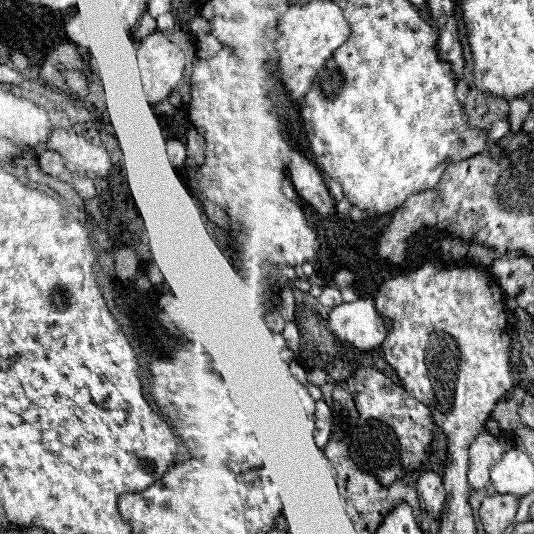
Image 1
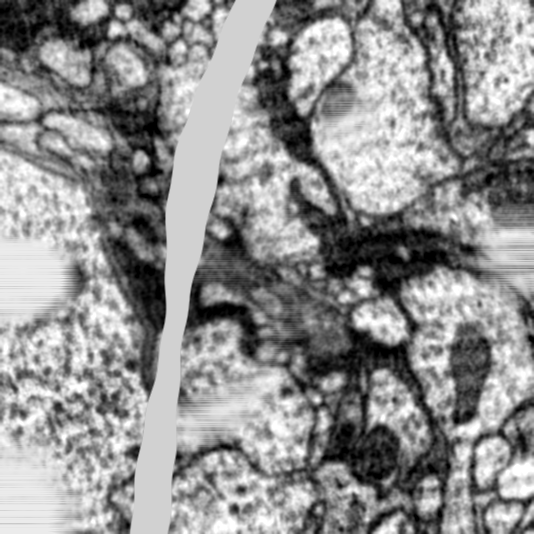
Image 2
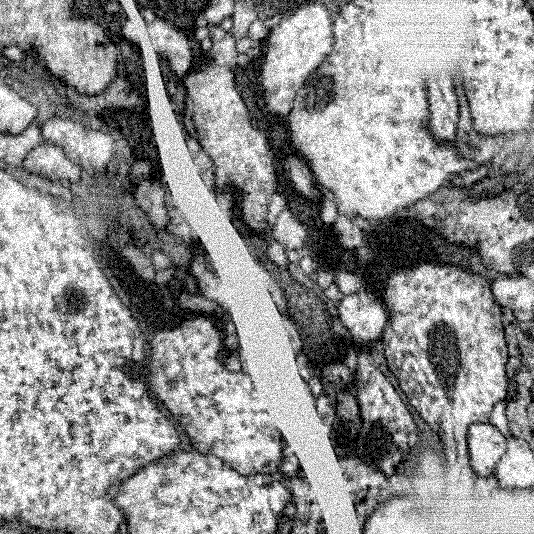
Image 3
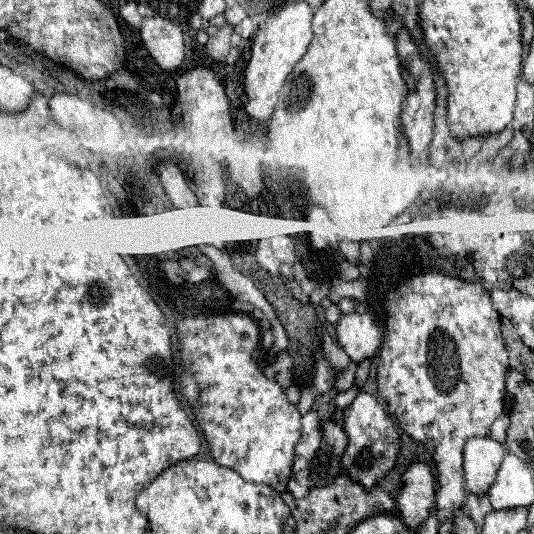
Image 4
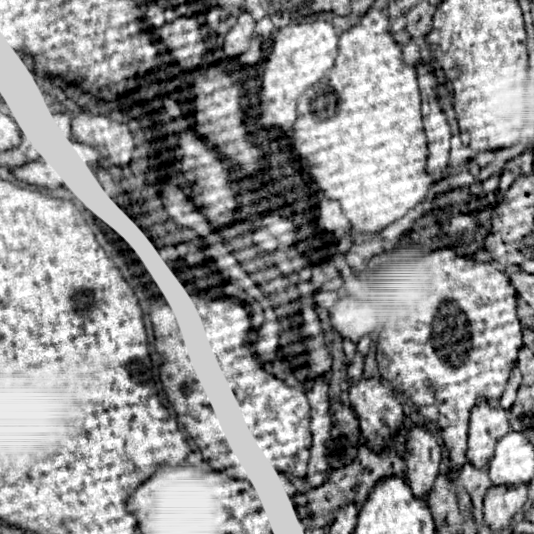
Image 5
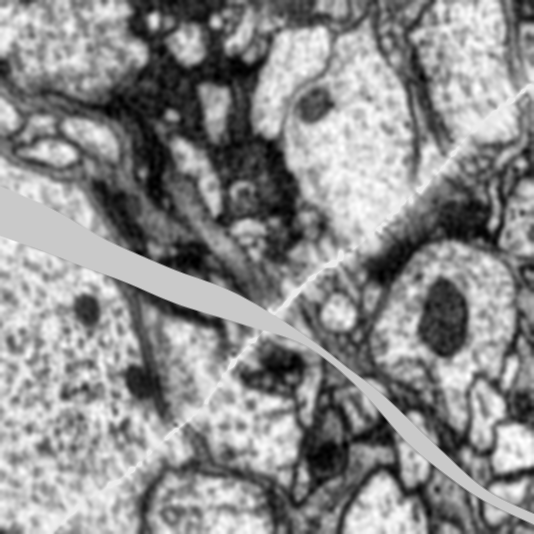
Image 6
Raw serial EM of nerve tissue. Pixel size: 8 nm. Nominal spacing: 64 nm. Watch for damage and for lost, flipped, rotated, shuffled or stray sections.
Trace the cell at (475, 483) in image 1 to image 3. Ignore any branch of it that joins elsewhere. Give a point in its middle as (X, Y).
(487, 444)

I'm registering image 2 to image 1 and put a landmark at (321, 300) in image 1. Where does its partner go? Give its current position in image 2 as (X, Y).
(337, 298)

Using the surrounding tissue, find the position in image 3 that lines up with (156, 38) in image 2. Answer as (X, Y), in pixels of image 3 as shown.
(179, 40)

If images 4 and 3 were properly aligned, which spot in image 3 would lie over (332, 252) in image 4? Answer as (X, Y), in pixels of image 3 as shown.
(333, 235)

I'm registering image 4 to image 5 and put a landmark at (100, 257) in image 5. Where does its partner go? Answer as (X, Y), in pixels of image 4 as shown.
(116, 260)

